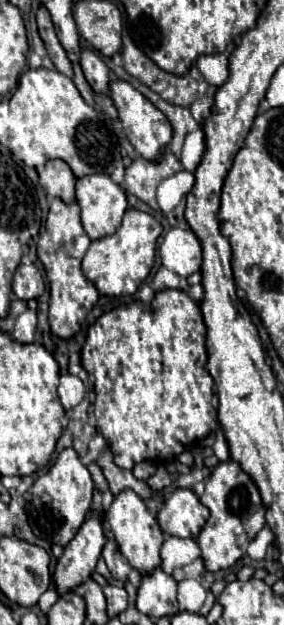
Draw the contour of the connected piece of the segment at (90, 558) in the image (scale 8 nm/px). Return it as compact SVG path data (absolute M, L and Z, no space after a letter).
M91 510L75 538L63 548L63 556L57 562L53 578L59 594L77 588L93 574L105 542L103 514Z

